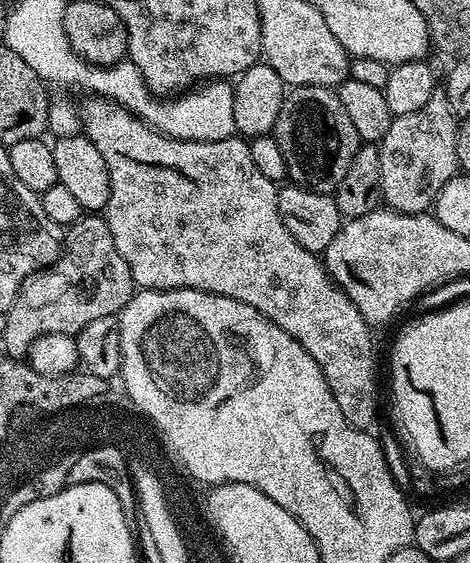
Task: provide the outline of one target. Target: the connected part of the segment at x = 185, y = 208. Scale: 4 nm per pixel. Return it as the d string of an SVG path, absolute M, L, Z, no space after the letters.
M89 96L84 99L86 102L79 106L79 126L86 138L99 148L99 153L103 156L103 164L107 164L109 173L109 183L111 184L111 196L107 200L103 217L107 228L111 228L111 236L115 240L115 248L119 248L119 256L127 260L127 268L131 268L134 287L143 290L206 290L219 296L227 296L231 300L239 300L243 304L251 304L267 320L271 320L287 336L291 336L319 364L331 392L335 396L335 404L339 404L339 412L347 416L347 420L353 426L362 428L372 427L372 422L377 418L377 358L373 355L373 338L369 335L370 323L351 304L351 300L341 291L340 286L329 277L325 270L325 263L318 255L313 254L303 244L299 244L287 228L283 228L283 220L277 211L277 191L278 183L267 180L259 168L251 161L249 142L244 137L234 136L227 140L211 140L210 142L192 142L191 140L179 140L178 138L168 138L165 134L154 130L152 126L146 124L143 119L132 114L127 108L117 105L96 96Z

